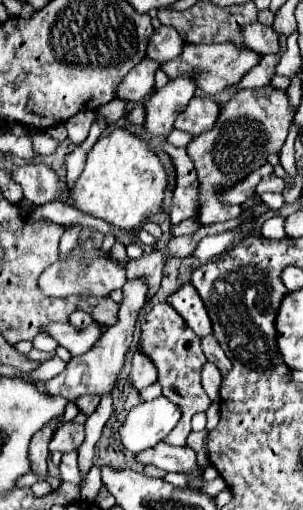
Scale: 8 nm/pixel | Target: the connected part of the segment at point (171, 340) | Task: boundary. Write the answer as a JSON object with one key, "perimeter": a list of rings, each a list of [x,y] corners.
{"perimeter":[[[155,304],[147,314],[145,322],[141,324],[141,338],[139,338],[139,352],[147,354],[157,368],[157,382],[163,388],[163,396],[175,402],[181,410],[179,424],[167,434],[165,442],[171,446],[185,446],[185,440],[191,432],[191,418],[197,412],[205,412],[211,404],[209,396],[201,386],[201,368],[207,362],[199,336],[185,324],[185,320],[169,306],[169,304]]]}

